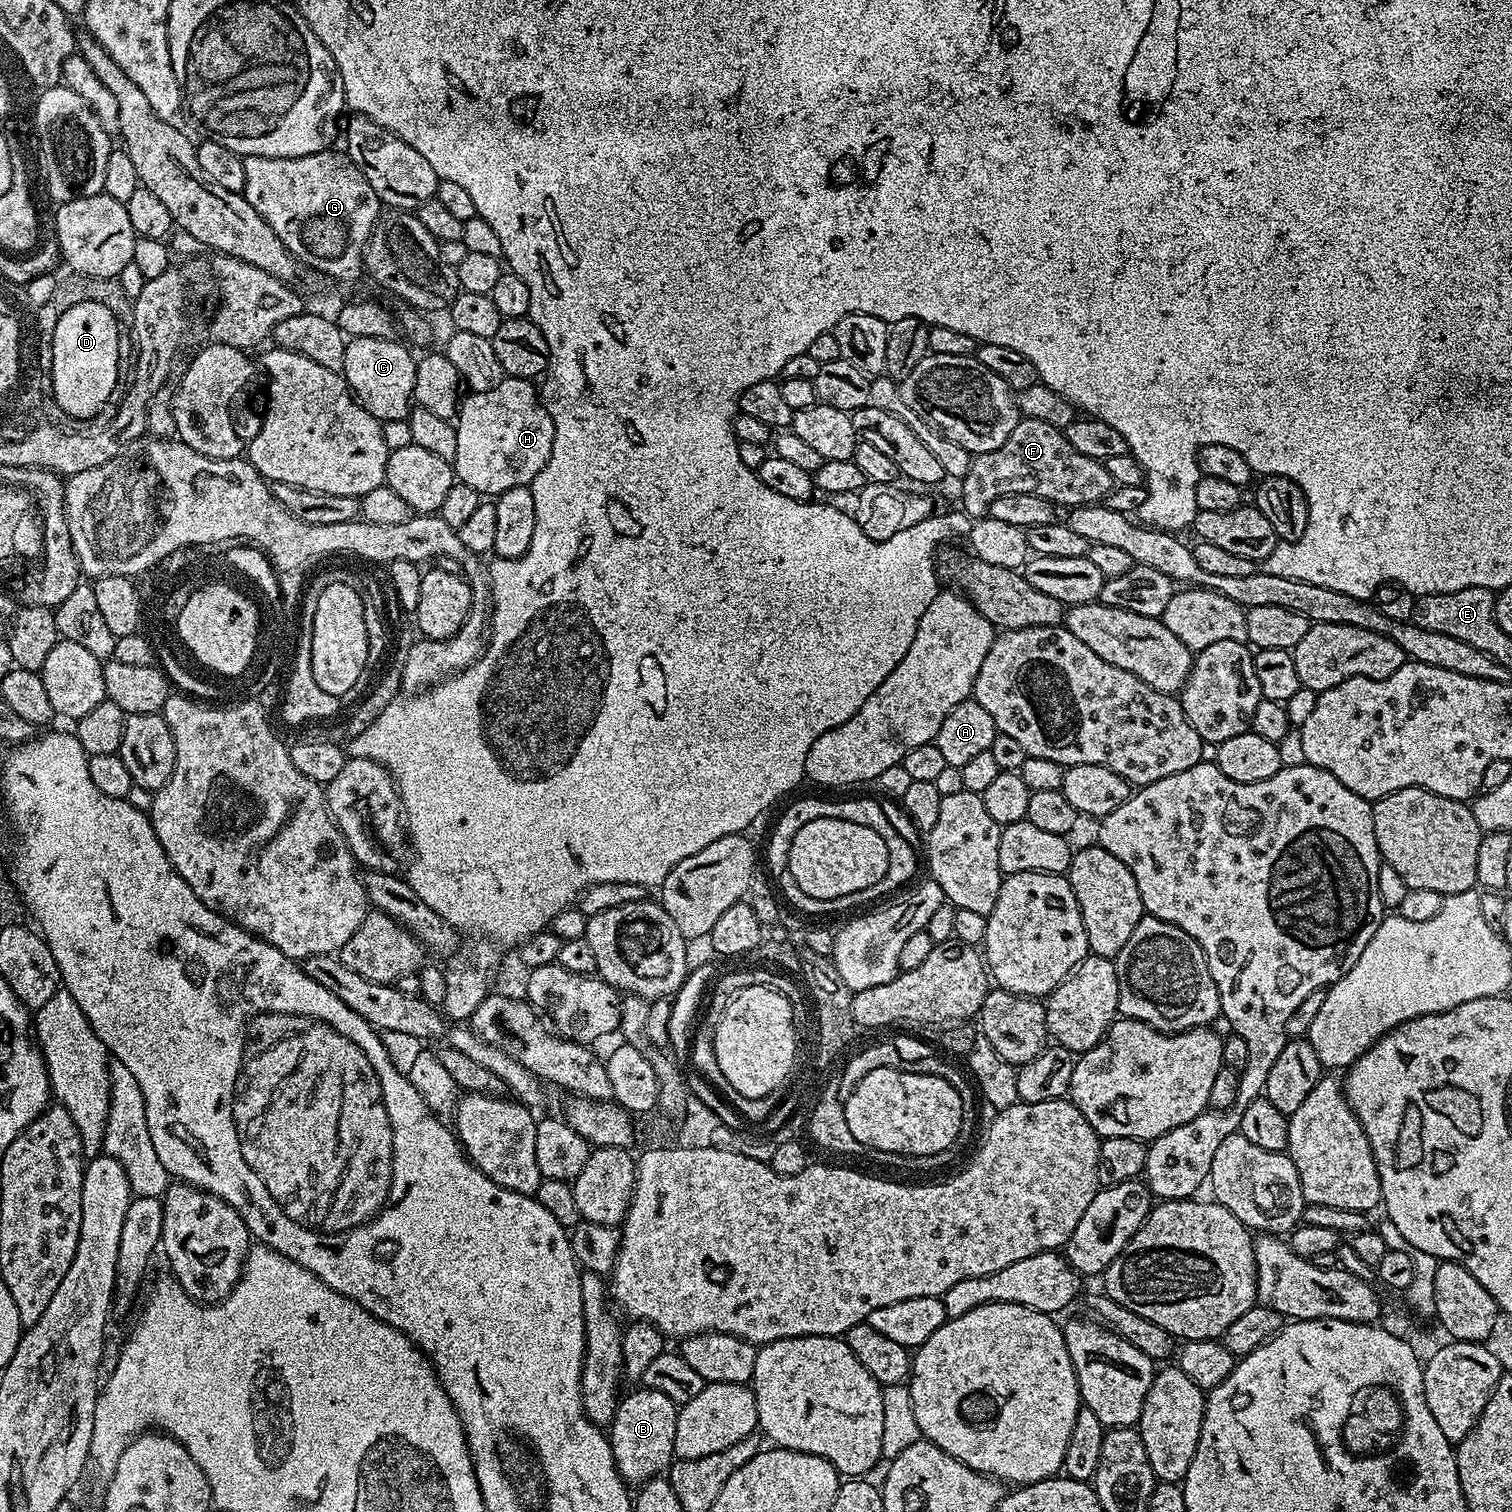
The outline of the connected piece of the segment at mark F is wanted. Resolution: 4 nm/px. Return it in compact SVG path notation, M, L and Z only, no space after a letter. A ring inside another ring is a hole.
M1021 418L1010 433L1010 438L1006 438L1006 442L998 446L998 450L973 455L970 470L958 484L960 496L964 499L963 511L973 518L983 517L989 511L991 501L998 495L1038 494L1054 505L1078 508L1081 504L1101 503L1113 487L1110 470L1106 470L1104 461L1086 458L1086 454L1070 446L1061 429L1050 426L1050 422L1038 422L1038 418Z

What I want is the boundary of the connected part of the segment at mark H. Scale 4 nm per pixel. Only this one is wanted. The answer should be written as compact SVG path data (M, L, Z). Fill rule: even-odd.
M505 376L490 390L469 391L460 401L454 423L458 434L455 479L478 490L481 497L495 498L506 490L531 485L552 456L554 422L533 381Z

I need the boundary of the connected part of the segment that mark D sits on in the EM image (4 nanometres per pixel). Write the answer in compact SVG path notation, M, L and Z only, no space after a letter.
M81 302L58 318L50 349L53 356L52 397L64 416L88 420L104 408L121 379L118 366L118 334L121 324L106 306Z

